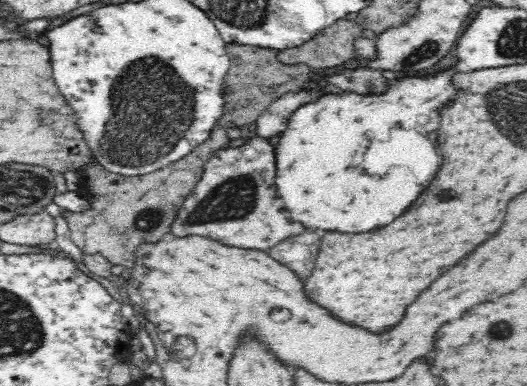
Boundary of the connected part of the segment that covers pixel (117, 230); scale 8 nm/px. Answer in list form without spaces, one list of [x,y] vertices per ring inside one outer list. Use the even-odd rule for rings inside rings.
[[[216,125],[210,137],[199,145],[192,154],[153,173],[142,176],[122,176],[111,173],[96,163],[90,169],[78,171],[80,180],[75,191],[90,199],[90,211],[75,213],[63,210],[70,237],[85,255],[100,254],[112,262],[122,265],[126,270],[136,267],[136,251],[140,245],[158,243],[164,233],[170,233],[172,222],[185,197],[201,179],[201,171],[219,149],[228,147],[226,128]]]

